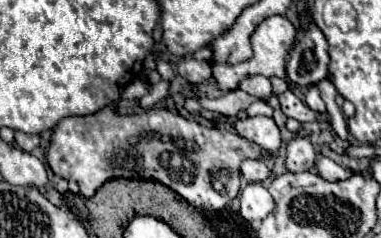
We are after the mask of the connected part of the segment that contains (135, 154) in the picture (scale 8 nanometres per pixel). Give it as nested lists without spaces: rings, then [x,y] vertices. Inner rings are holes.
[[[106,107],[94,115],[86,117],[66,117],[62,119],[52,135],[52,143],[48,149],[48,163],[52,171],[68,181],[76,181],[80,193],[90,197],[94,191],[108,179],[128,177],[128,179],[156,179],[166,187],[174,189],[182,195],[192,207],[202,211],[220,211],[228,207],[228,203],[240,191],[240,163],[244,159],[260,159],[272,157],[266,149],[258,149],[254,141],[246,141],[232,131],[220,127],[204,127],[196,121],[188,121],[178,113],[170,113],[166,109],[150,109],[138,115],[120,117],[114,113],[114,107]]]

